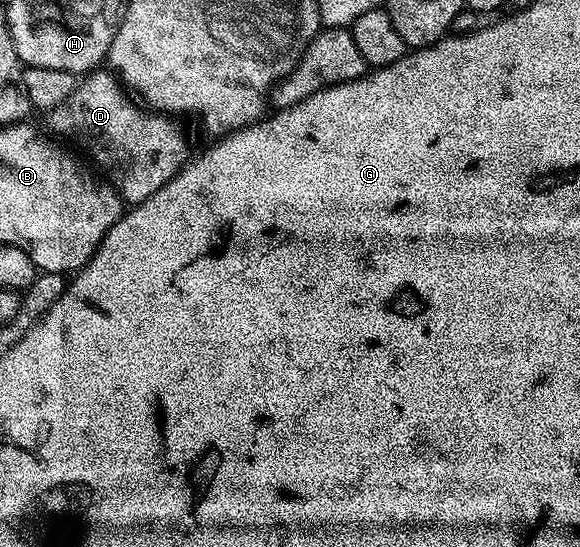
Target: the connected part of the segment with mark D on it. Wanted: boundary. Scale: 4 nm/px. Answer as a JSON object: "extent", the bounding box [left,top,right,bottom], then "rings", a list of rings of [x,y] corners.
{"extent":[46,71,189,206],"rings":[[[103,71],[84,75],[75,92],[69,94],[61,106],[46,113],[46,127],[56,137],[68,136],[76,140],[107,171],[105,176],[111,187],[128,205],[134,206],[157,194],[161,186],[178,174],[189,158],[187,144],[182,134],[167,121],[170,119],[147,110],[141,112],[119,90],[121,86],[116,77]]]}

